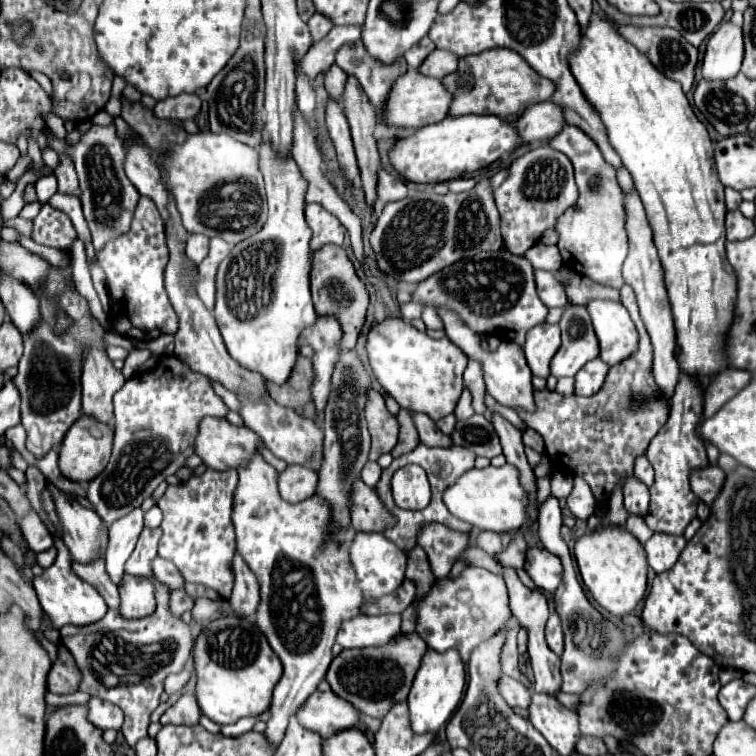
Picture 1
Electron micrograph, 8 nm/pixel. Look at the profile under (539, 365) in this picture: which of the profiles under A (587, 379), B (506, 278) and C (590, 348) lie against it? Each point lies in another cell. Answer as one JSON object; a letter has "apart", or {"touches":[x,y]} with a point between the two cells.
{"A":"apart","B":{"touches":[529,331]},"C":{"touches":[557,349]}}

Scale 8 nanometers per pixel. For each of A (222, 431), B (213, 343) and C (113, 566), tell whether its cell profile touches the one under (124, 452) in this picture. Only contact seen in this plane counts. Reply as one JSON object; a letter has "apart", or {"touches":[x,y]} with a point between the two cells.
{"A":{"touches":[199,423]},"B":{"touches":[189,367]},"C":{"touches":[123,516]}}

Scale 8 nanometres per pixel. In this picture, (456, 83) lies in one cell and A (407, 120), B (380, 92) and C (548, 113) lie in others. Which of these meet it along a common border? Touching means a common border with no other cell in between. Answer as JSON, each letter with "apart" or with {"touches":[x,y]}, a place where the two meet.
{"A":{"touches":[452,93]},"B":"apart","C":{"touches":[531,105]}}

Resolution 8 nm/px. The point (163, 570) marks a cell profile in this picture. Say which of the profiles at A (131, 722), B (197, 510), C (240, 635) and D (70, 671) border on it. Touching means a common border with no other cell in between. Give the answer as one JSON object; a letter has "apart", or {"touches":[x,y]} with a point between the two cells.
{"A":{"touches":[162,583]},"B":{"touches":[174,565]},"C":"apart","D":"apart"}

